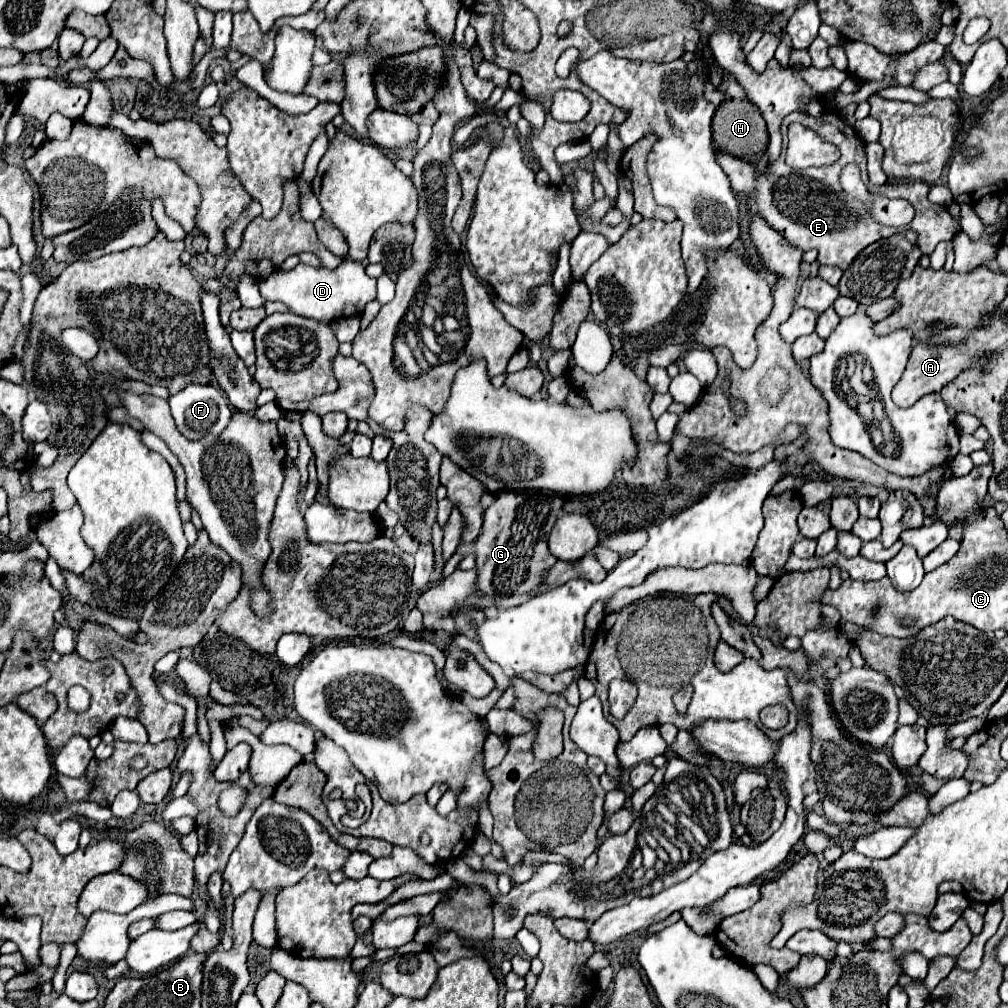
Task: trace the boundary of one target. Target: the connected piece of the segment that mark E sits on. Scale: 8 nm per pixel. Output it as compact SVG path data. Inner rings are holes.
M825 109L821 119L813 119L811 115L803 115L800 112L790 113L783 119L781 130L785 130L781 155L763 173L757 173L753 169L753 165L749 165L747 161L743 161L739 157L733 157L725 151L717 151L717 161L719 161L721 169L725 171L725 175L729 177L731 189L751 197L753 207L755 207L751 211L761 213L763 219L767 219L767 223L771 227L779 229L779 233L783 233L785 239L789 239L789 243L795 243L795 247L799 247L801 251L817 249L819 251L817 261L821 265L835 265L835 267L847 269L851 265L851 261L867 245L903 231L901 227L887 227L887 225L877 223L873 219L873 215L863 207L861 201L849 199L849 195L843 191L841 181L839 181L843 167L849 163L863 165L863 163L867 163L867 157L865 157L865 143L861 143L861 139L855 135L853 129L843 125L841 117L835 111ZM793 122L811 127L821 139L833 143L841 151L839 161L833 163L831 167L807 169L807 171L799 171L799 173L788 167L785 163L788 143L787 127Z

